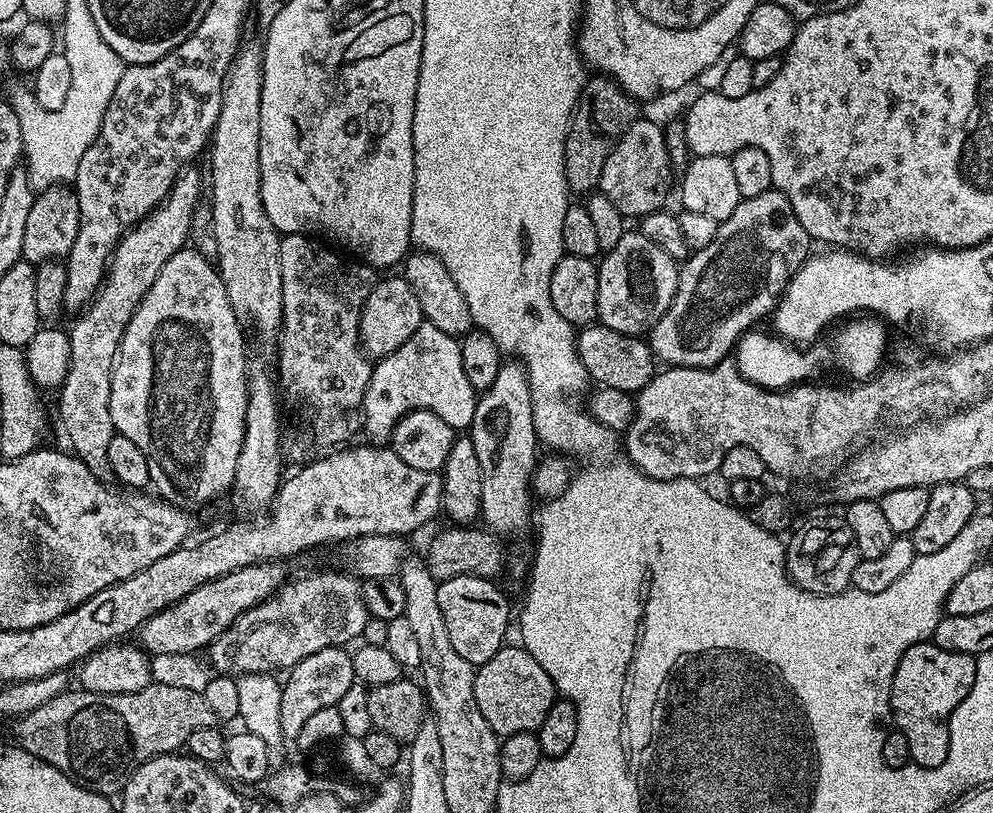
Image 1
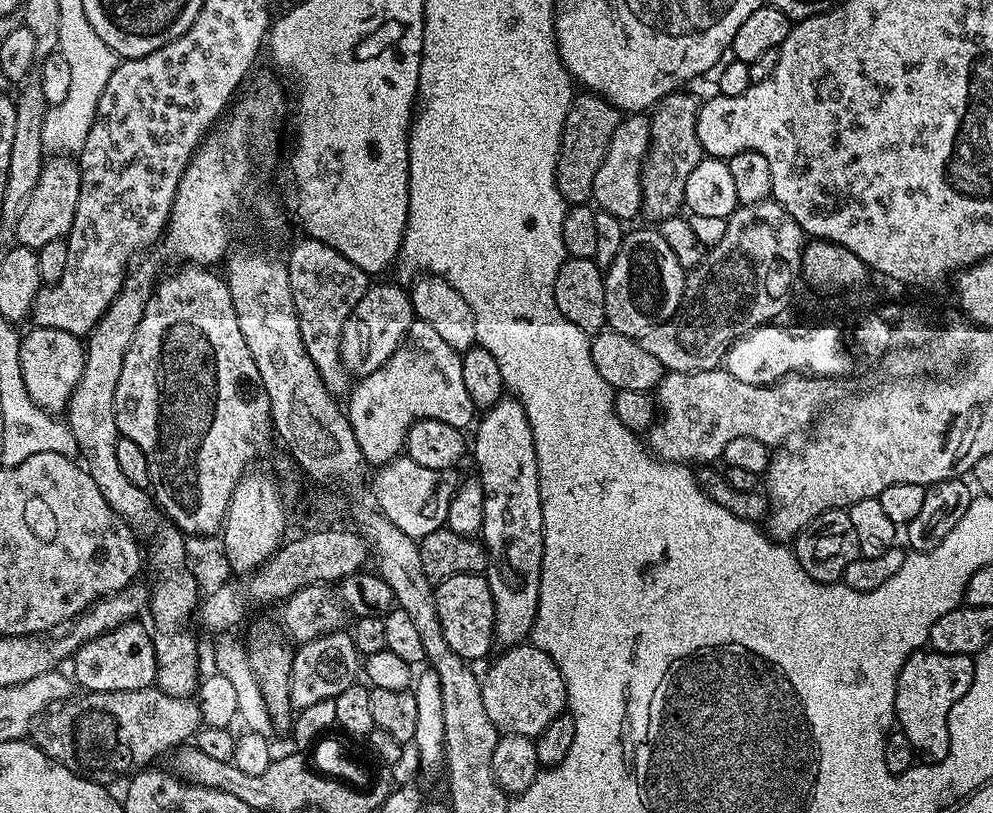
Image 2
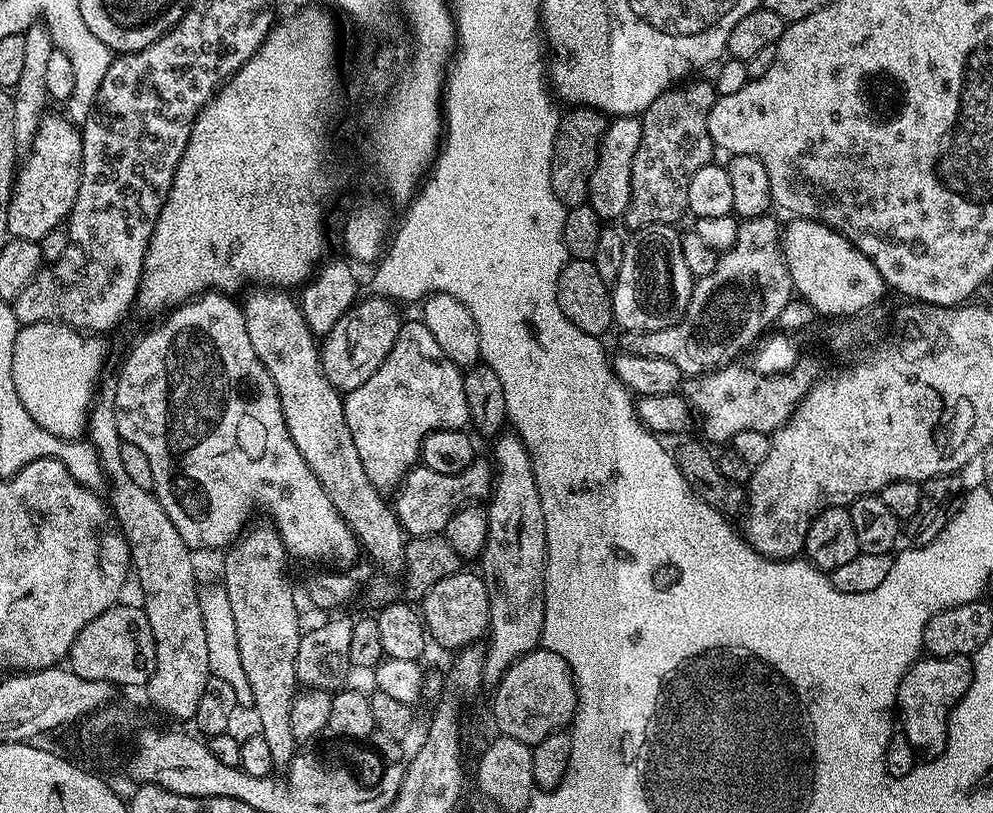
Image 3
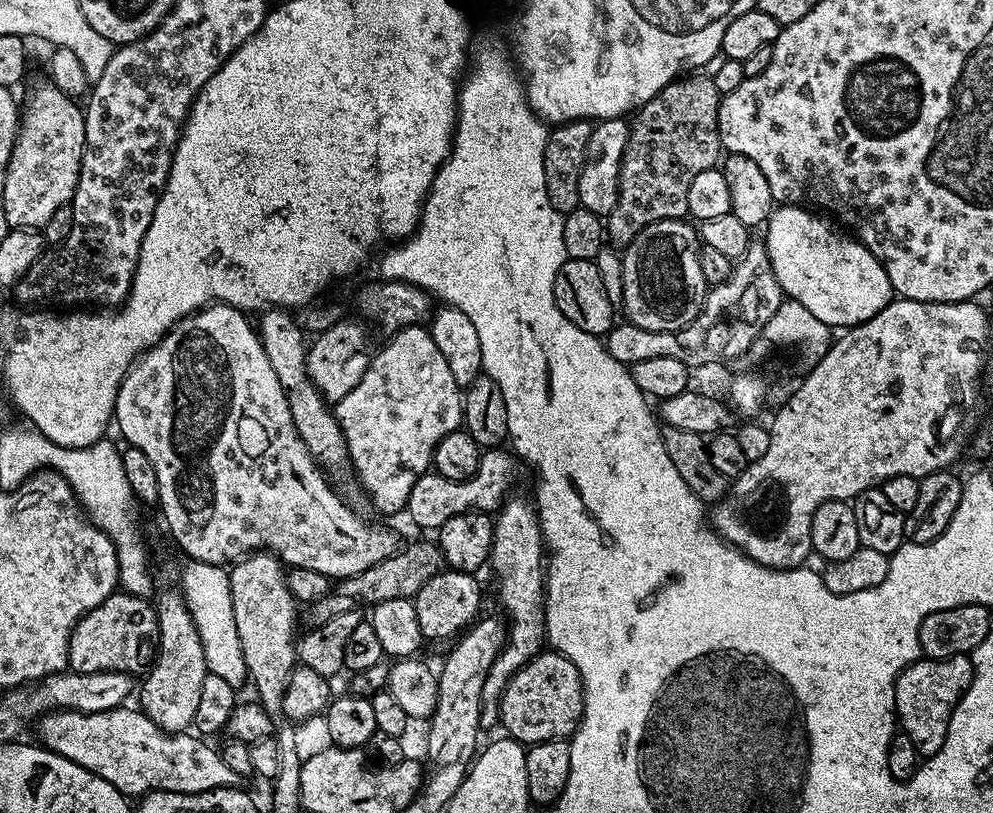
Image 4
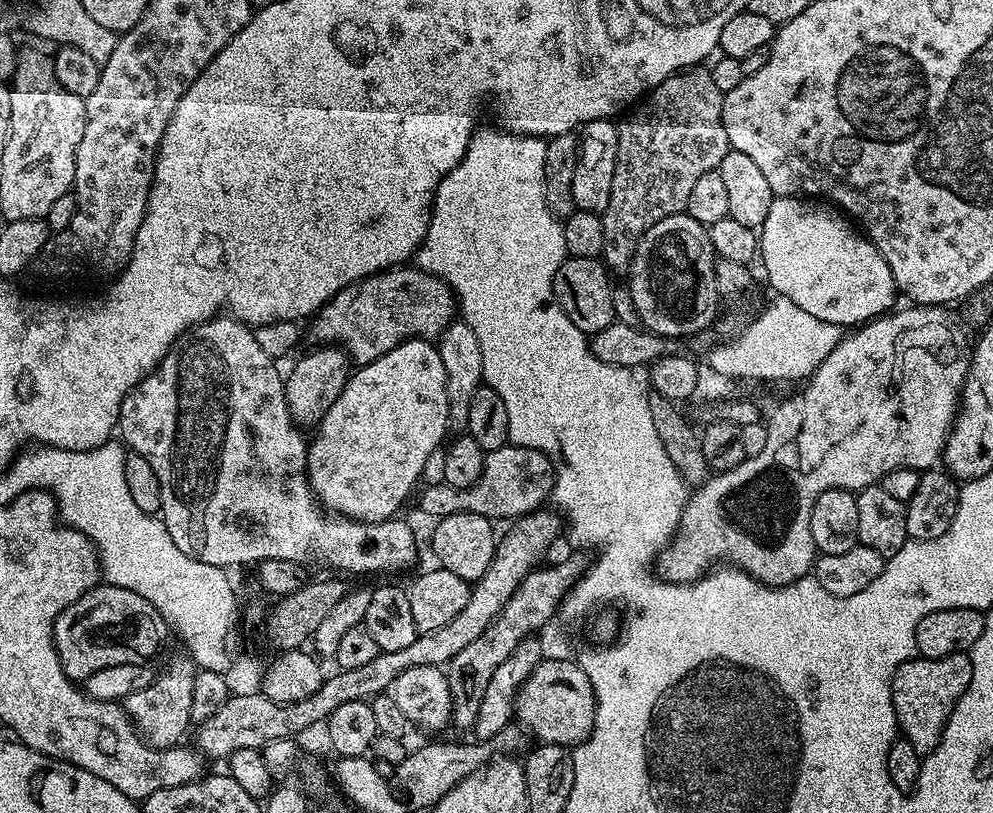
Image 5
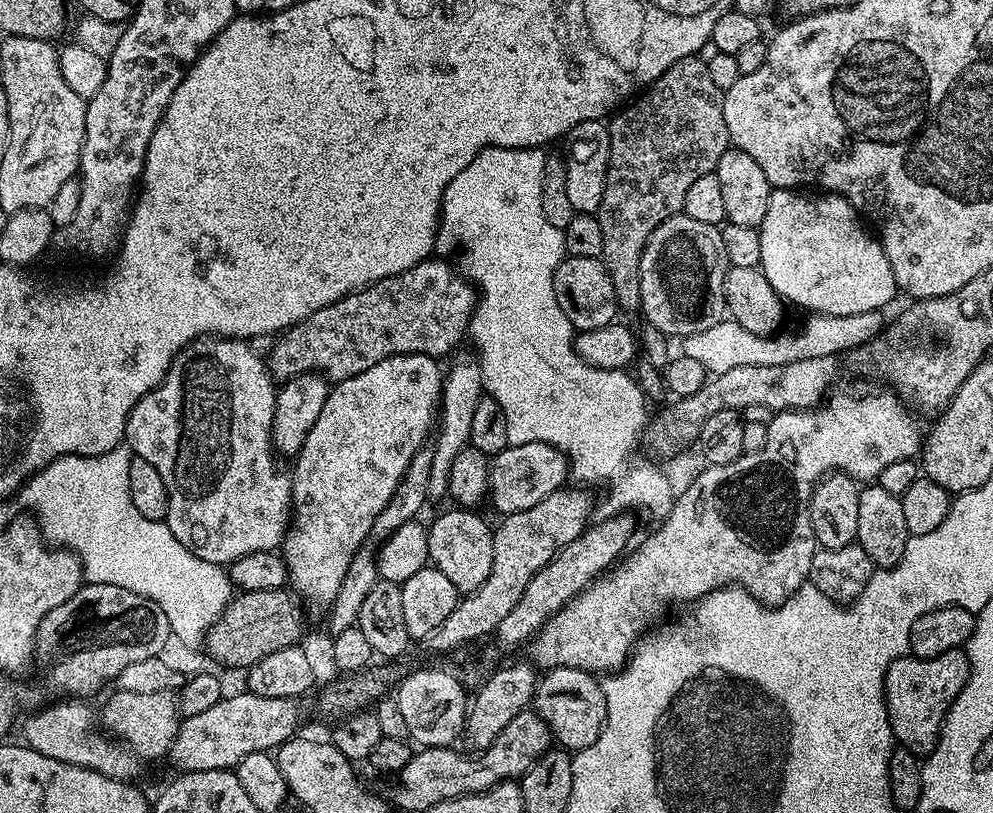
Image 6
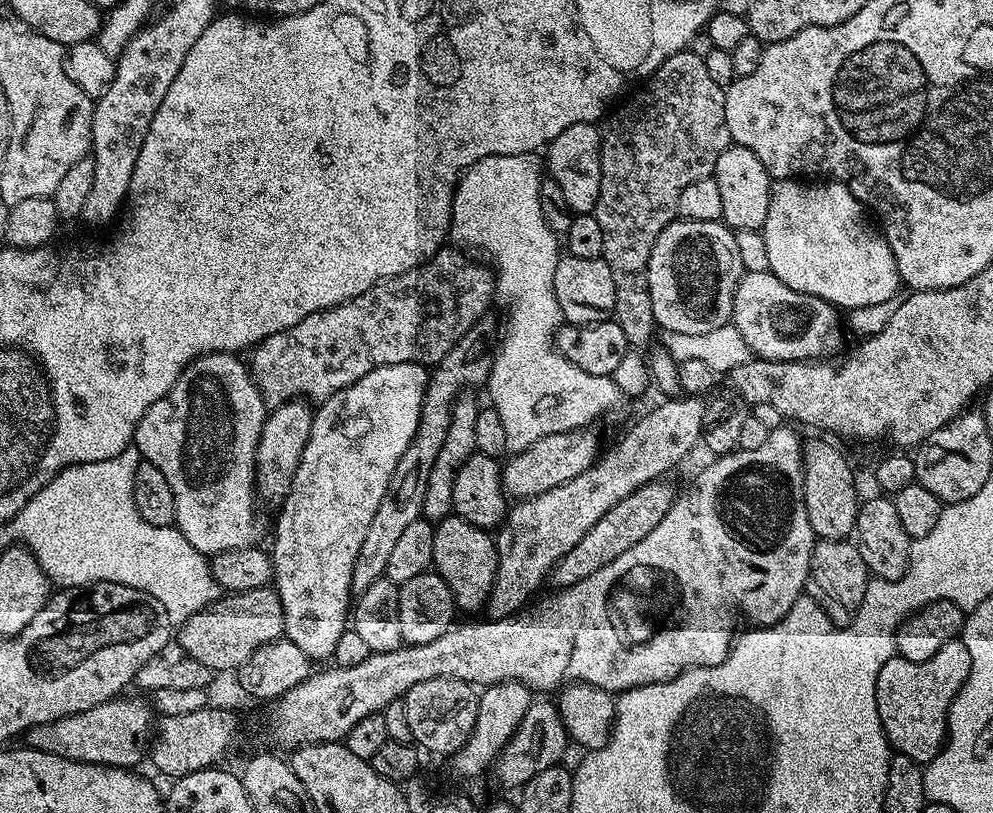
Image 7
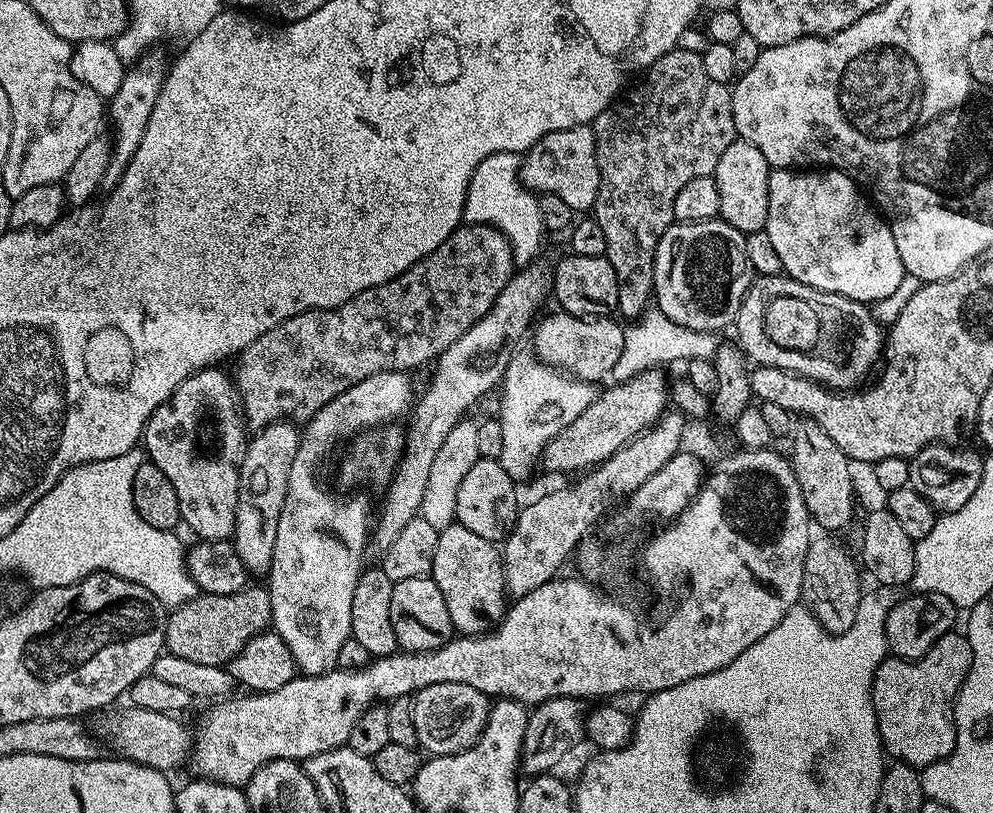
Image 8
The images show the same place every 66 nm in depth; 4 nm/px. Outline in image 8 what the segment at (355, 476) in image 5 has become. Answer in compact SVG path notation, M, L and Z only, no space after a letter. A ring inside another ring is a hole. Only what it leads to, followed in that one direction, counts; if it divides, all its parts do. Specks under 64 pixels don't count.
M408 372L374 374L350 386L338 394L338 398L326 402L326 406L322 406L322 410L315 412L312 419L303 425L298 454L294 454L290 462L286 498L278 518L278 538L274 538L272 569L266 573L272 607L271 627L280 635L282 642L286 642L297 669L303 675L321 676L338 665L338 650L342 650L342 642L352 635L350 609L354 606L354 586L366 564L366 545L370 535L367 502L360 496L335 496L330 489L324 488L316 473L320 468L320 459L330 455L339 440L347 441L369 426L391 425L407 408L409 411L414 404L414 392L412 396L412 384L408 378Z

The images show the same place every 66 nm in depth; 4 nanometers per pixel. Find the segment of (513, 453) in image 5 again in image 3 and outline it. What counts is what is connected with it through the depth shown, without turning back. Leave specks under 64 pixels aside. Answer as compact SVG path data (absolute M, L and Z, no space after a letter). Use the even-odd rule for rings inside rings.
M477 458L466 470L458 474L438 474L438 470L430 470L417 466L404 477L400 487L395 489L394 511L400 519L400 526L409 537L435 536L443 533L448 520L459 508L480 502L480 499L491 497L494 483L494 468L487 459Z

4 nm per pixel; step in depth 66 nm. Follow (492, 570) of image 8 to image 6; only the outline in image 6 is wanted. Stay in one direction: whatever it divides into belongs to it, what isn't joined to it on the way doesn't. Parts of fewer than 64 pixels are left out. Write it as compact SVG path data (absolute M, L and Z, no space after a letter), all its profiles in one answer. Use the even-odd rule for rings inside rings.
M452 506L449 512L444 512L433 524L427 525L428 559L462 594L478 590L482 582L490 575L490 566L494 562L494 542L492 541L493 525L487 524L480 517L481 513L459 506Z

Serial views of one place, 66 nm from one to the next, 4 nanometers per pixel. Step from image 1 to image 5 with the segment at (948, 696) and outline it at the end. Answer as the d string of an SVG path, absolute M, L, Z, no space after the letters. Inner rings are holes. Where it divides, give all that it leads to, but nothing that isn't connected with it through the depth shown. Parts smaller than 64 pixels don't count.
M955 652L946 658L934 658L926 660L913 658L898 666L898 670L892 679L892 701L896 711L896 723L903 739L914 746L922 754L935 750L938 742L944 736L944 729L948 727L948 719L952 717L954 706L962 698L962 694L972 687L972 657L968 652Z

